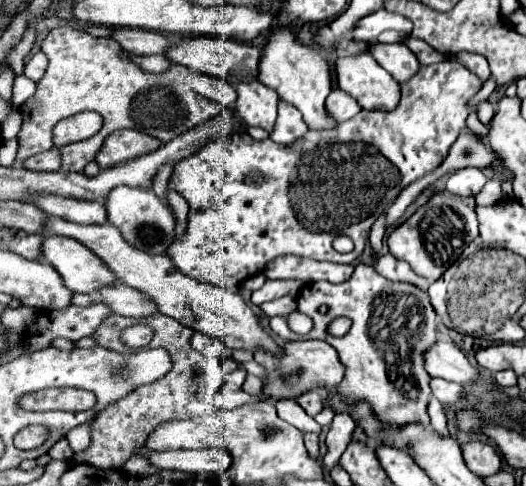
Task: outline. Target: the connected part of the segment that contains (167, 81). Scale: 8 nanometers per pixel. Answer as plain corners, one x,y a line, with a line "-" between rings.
63,26
47,34
41,50
49,58
49,68
41,82
37,82
35,96
19,108
19,112
23,112
23,126
17,136
19,162
51,150
55,124
83,110
99,112
103,116
103,128
89,140
71,142
59,148
61,166
65,172
81,172
87,162
95,160
95,154
109,132
115,132
117,128
137,128
159,138
161,142
169,142
177,134
183,134
185,130
219,114
217,102
199,96
185,82
183,76
191,74
189,68
171,64
169,70
161,74
143,72
137,64
119,54
119,44
113,42
113,38
95,38
87,32

